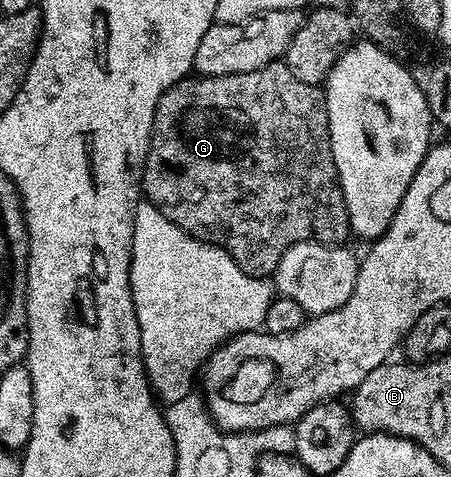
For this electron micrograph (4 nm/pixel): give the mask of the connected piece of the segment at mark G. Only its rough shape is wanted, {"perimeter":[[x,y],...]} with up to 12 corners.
{"perimeter":[[179,81],[142,195],[245,274],[352,235],[324,93]]}

